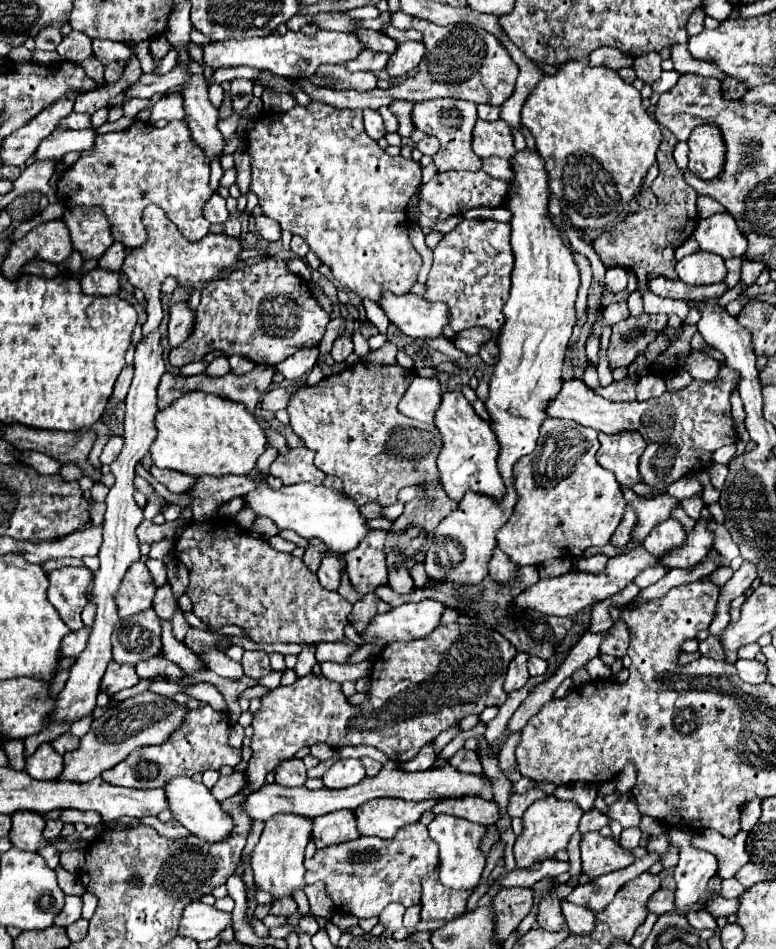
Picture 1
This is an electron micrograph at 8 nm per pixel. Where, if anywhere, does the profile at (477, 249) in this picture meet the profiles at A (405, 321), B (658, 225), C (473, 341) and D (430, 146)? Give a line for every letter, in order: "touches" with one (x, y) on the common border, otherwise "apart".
A: touches (438, 302)
B: apart
C: touches (478, 326)
D: apart

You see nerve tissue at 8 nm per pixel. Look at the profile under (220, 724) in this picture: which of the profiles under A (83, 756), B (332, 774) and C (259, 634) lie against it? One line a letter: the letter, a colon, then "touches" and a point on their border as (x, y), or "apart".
A: touches (145, 746)
B: apart
C: apart

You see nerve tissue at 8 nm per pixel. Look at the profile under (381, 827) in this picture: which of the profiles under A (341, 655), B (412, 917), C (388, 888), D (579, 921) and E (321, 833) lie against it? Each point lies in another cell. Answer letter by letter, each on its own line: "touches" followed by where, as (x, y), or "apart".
A: apart
B: apart
C: touches (394, 833)
D: apart
E: touches (355, 823)

